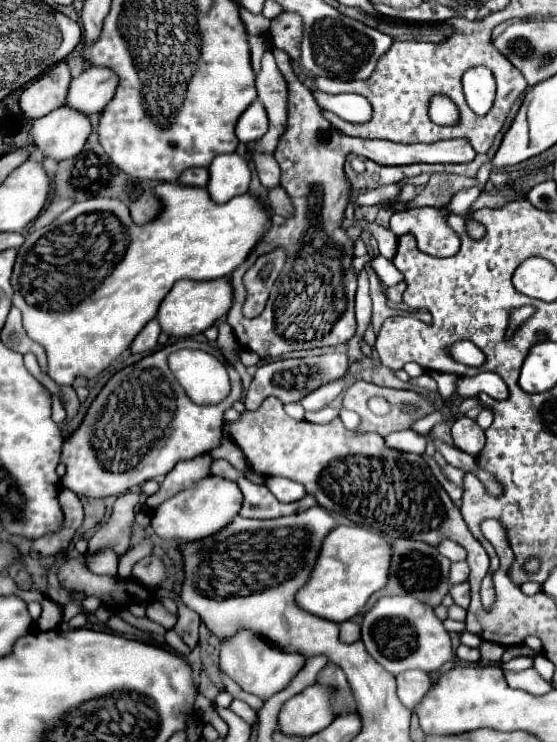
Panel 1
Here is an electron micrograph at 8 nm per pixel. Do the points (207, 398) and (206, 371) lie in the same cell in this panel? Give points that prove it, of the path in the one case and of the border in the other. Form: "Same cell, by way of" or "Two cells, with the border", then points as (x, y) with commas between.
Same cell, by way of (211, 385)

